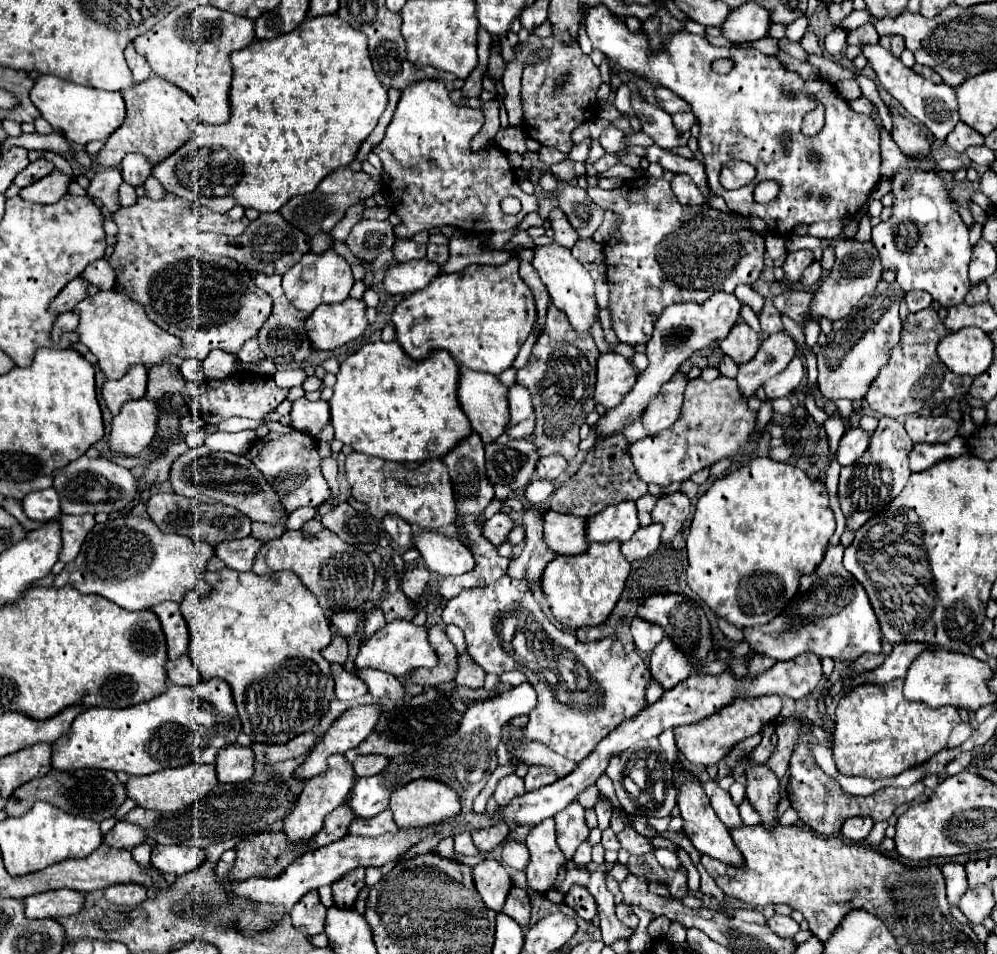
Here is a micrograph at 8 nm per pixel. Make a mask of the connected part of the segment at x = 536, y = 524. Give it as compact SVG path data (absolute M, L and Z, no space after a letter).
M525 512L523 526L527 532L527 544L525 550L519 558L511 560L507 574L511 578L531 578L537 580L541 578L545 566L553 560L553 552L549 552L545 540L543 540L543 516L537 512Z

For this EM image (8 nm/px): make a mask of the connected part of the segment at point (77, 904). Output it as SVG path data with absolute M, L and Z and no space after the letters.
M59 888L51 892L41 892L25 898L27 918L61 918L77 914L83 908L85 894L73 892L69 888Z

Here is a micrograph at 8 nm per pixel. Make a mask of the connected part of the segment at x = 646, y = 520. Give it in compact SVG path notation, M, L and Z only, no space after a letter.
M645 494L643 498L639 498L635 504L637 504L637 516L639 516L639 524L641 526L649 526L651 524L651 510L655 506L657 498L651 496L651 494Z

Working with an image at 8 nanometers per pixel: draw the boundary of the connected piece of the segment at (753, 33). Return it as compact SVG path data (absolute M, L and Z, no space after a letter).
M743 4L741 8L733 8L729 12L729 16L725 18L725 24L721 26L721 34L723 38L731 40L731 42L751 42L751 40L759 40L763 36L767 36L769 32L769 12L765 12L765 8L757 6L757 4Z

